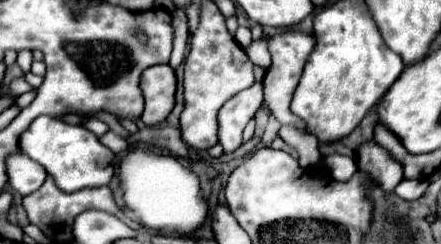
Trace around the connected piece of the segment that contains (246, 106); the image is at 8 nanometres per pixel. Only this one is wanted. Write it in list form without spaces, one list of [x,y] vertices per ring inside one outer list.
[[[262,82],[232,96],[218,112],[218,138],[224,152],[234,152],[242,144],[242,130],[262,104]]]

